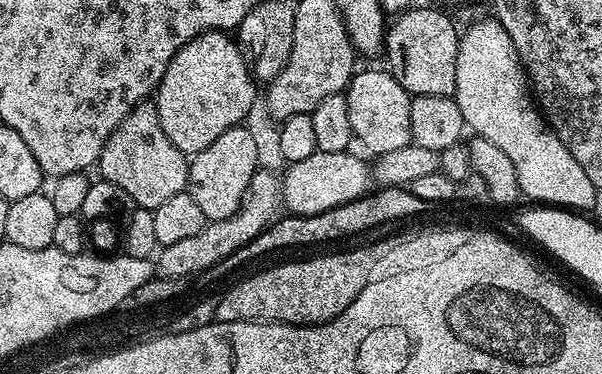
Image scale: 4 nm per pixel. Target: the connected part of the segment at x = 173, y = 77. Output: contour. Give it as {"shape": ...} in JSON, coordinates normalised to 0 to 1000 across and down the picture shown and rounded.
{"shape":[[[349,80],[314,107],[314,118],[302,123],[287,160],[281,160],[281,182],[274,182],[274,203],[254,254],[254,270],[267,321],[267,342],[274,342],[274,364],[294,385],[302,412],[322,417],[347,396],[347,385],[354,385],[367,353],[380,353],[380,342],[405,324],[404,313],[424,283],[424,230],[425,211],[399,115],[382,88]]]}

